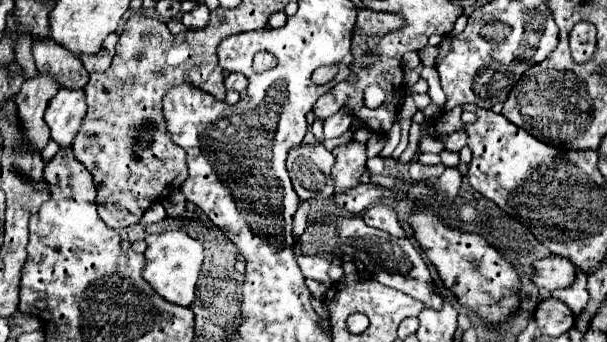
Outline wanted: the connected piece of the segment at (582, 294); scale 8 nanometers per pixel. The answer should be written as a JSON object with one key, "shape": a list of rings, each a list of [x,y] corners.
{"shape":[[[578,270],[578,276],[576,276],[576,282],[566,288],[566,290],[558,290],[558,292],[552,292],[554,298],[566,302],[574,314],[580,314],[588,302],[588,290],[586,290],[586,272]]]}

